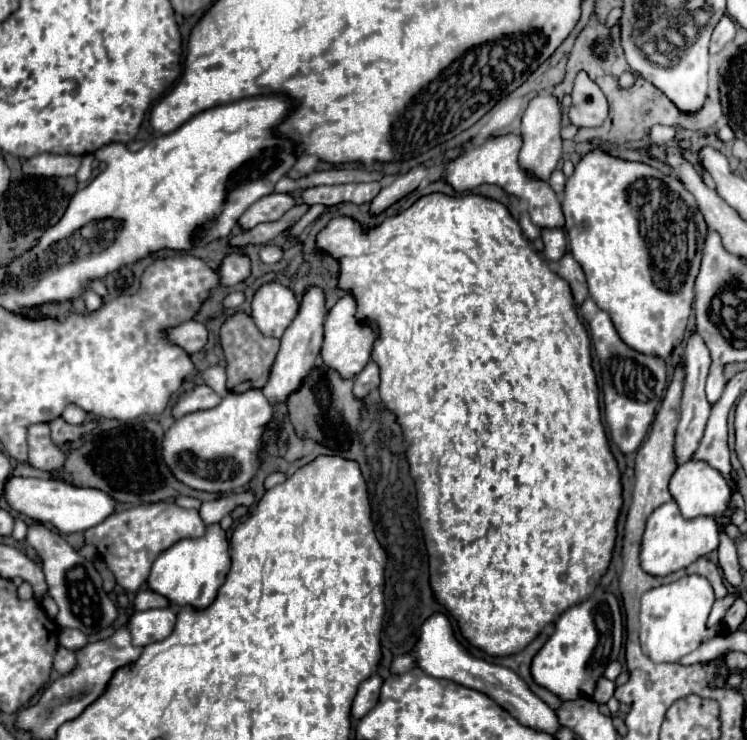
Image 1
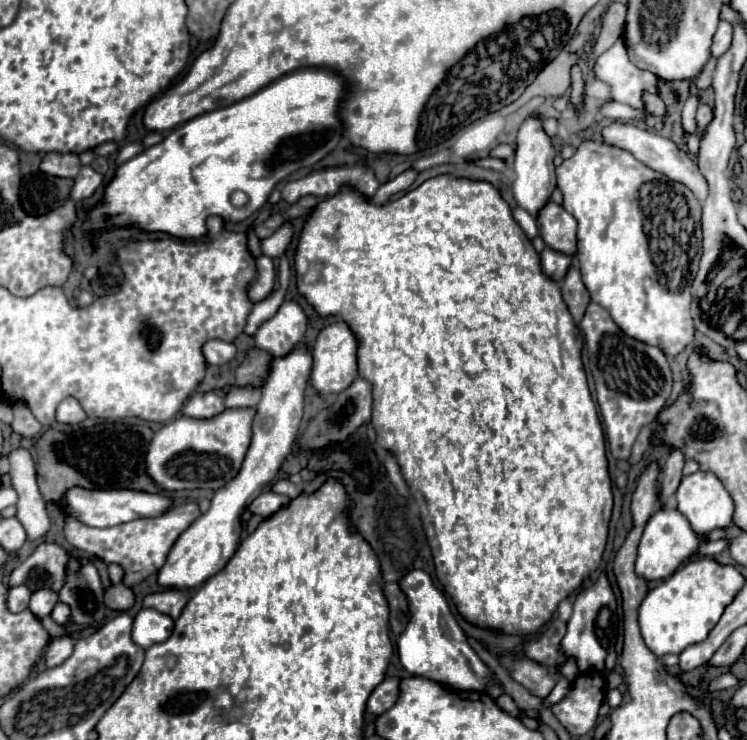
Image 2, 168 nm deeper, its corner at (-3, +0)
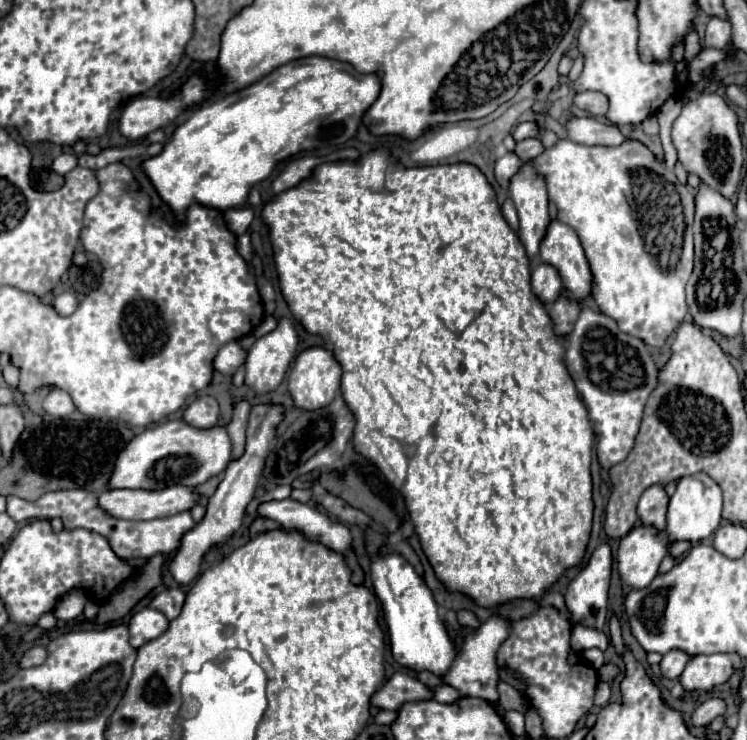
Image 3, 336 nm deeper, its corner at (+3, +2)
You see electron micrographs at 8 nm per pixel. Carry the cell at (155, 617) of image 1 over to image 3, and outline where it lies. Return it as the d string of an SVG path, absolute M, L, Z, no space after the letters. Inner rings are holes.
M145 607L139 613L135 613L129 621L129 633L131 633L129 643L135 649L139 649L143 643L157 639L161 633L165 633L167 627L169 627L169 621L161 611Z

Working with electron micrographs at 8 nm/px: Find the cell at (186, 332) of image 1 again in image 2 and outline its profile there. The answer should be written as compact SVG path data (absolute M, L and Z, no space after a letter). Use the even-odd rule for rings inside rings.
M213 339L213 341L207 341L207 343L203 345L203 357L205 357L207 363L211 363L211 365L227 363L229 359L233 359L233 355L235 355L235 347L233 347L231 343Z

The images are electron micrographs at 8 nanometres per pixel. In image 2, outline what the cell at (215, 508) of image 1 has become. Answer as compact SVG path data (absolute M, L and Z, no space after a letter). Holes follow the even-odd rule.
M263 491L247 509L255 515L261 515L261 517L269 517L273 515L277 509L281 509L283 505L289 503L289 497L283 497L283 495L277 495L273 491Z

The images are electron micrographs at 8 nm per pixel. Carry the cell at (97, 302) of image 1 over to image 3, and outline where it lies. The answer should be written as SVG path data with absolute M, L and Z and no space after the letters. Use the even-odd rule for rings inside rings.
M67 291L67 293L61 293L61 295L55 297L53 307L55 307L55 311L59 315L71 315L77 309L77 299L75 299L75 295L71 291Z

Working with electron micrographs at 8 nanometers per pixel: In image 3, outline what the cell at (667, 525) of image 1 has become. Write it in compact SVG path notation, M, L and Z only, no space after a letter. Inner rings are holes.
M639 525L631 529L619 543L617 569L625 585L643 589L657 575L661 559L667 555L669 541L665 531Z

